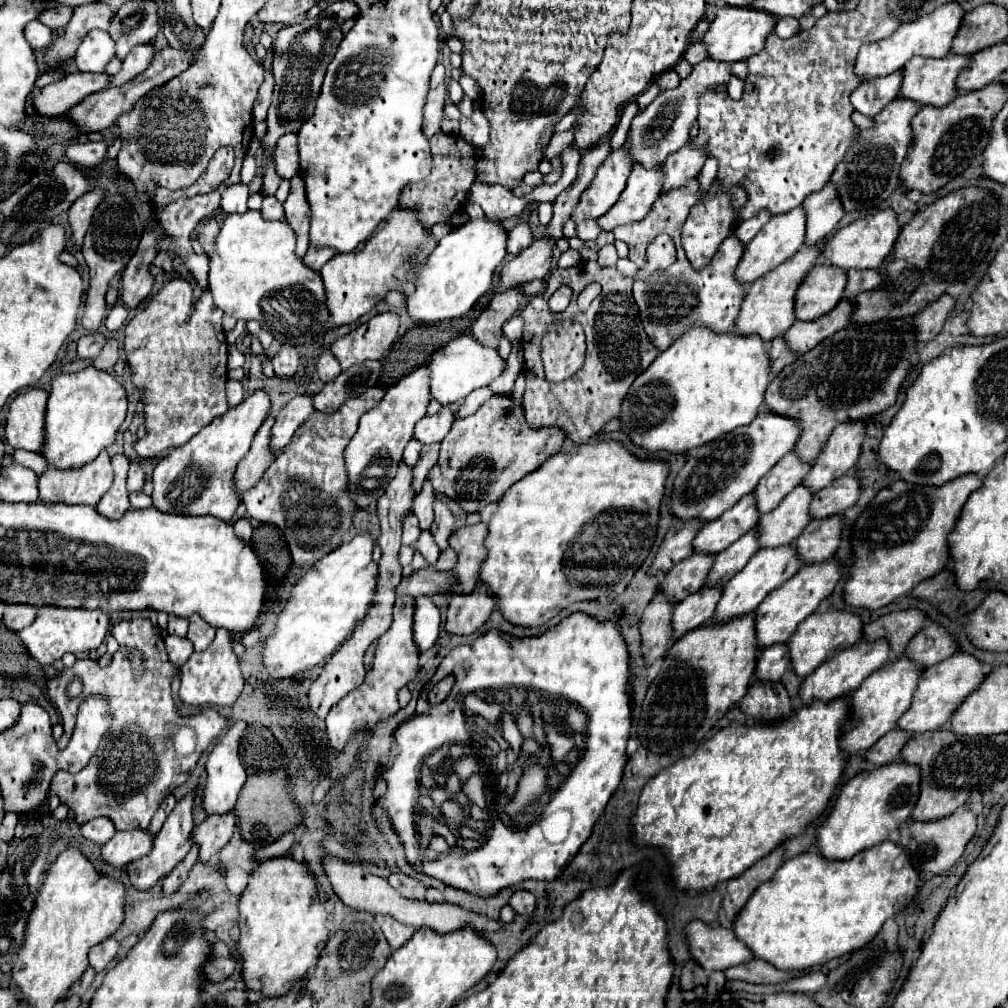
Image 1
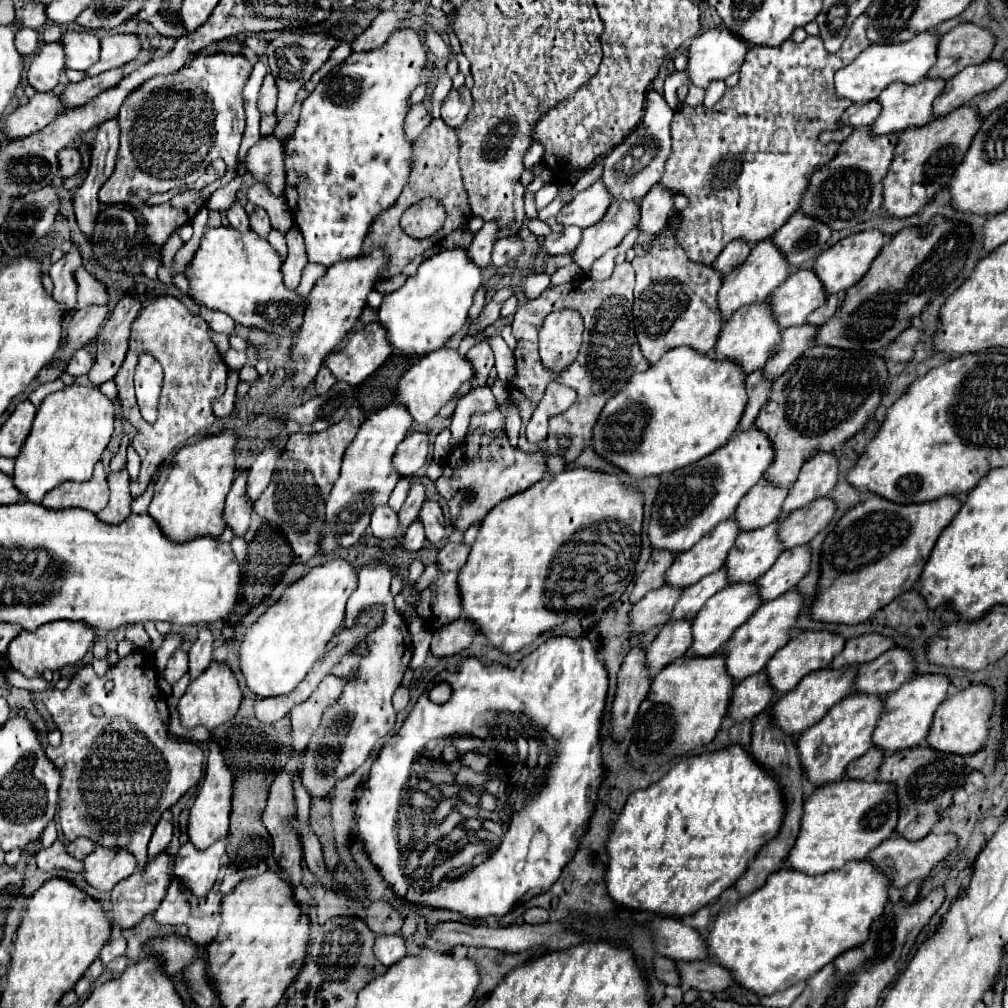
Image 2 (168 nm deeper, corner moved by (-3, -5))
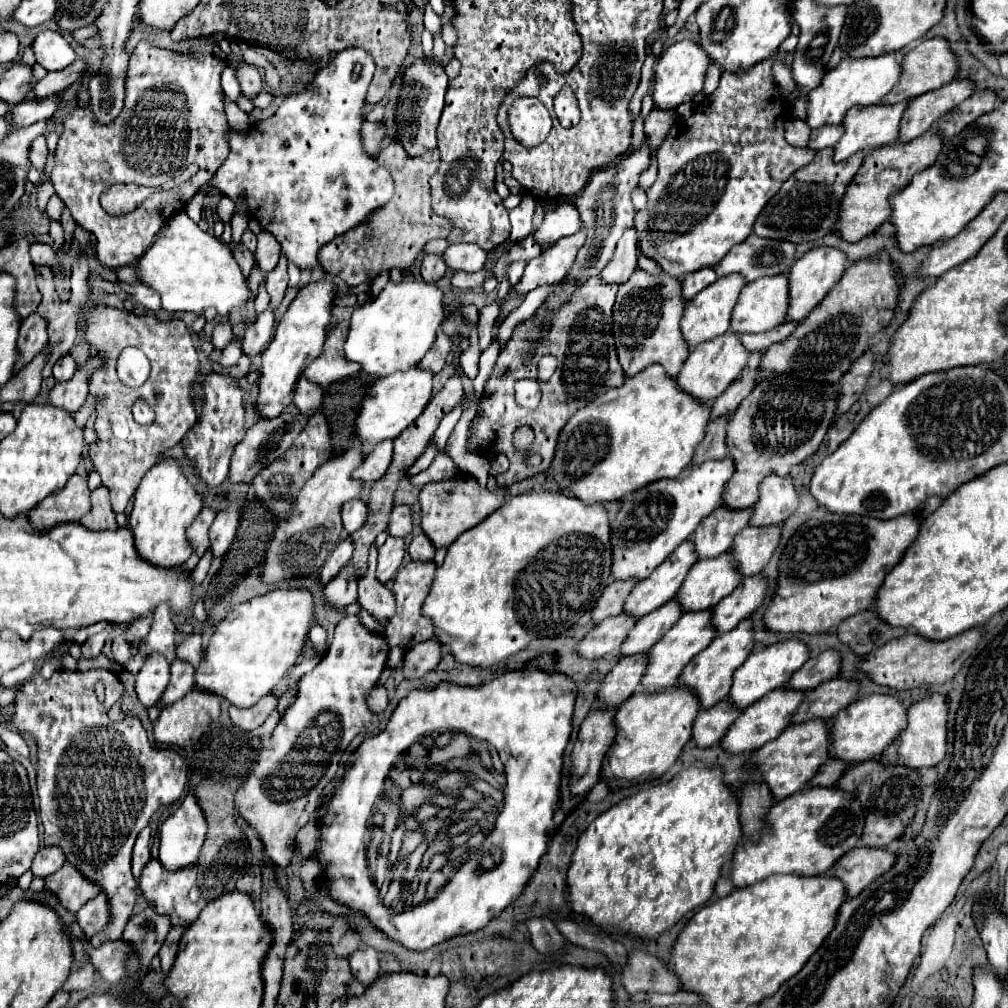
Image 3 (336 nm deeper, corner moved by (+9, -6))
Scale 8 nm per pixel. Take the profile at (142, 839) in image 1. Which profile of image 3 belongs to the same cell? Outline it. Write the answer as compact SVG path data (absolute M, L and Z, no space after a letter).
M64 863L60 871L48 875L44 879L44 889L56 895L60 905L72 913L76 913L84 903L88 903L100 893L100 887L84 879L80 871L70 863Z

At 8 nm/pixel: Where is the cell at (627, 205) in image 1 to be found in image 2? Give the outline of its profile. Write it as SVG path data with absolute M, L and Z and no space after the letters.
M612 202L606 216L590 228L582 230L582 242L574 250L576 264L588 272L592 264L606 254L610 248L616 248L622 238L634 230L640 222L640 204L632 202Z

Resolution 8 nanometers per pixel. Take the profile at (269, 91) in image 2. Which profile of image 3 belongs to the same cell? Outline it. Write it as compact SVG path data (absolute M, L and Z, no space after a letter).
M238 63L238 65L234 65L234 69L236 69L236 77L240 81L244 97L252 99L254 95L258 95L264 89L264 79L262 79L260 71L254 65Z

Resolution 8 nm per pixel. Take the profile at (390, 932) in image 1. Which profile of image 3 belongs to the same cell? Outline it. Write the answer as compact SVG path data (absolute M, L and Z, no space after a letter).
M364 949L364 951L354 951L352 957L348 959L350 971L356 981L364 983L366 987L378 979L380 973L380 963L378 963L378 953L376 949Z

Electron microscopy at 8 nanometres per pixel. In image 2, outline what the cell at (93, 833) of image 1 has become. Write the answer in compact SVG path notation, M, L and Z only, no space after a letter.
M76 838L74 842L70 842L68 844L68 852L74 856L74 858L78 858L78 860L82 860L82 858L86 858L88 854L92 854L92 850L96 850L96 846L98 844L94 844L90 838Z

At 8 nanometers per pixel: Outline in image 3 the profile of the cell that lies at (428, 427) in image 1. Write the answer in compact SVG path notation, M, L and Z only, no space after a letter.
M384 441L366 455L364 463L360 467L356 467L356 473L352 473L352 479L360 479L364 483L374 483L386 473L390 461L392 461L392 441Z

